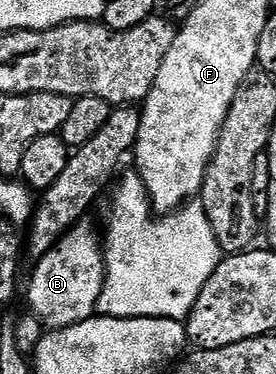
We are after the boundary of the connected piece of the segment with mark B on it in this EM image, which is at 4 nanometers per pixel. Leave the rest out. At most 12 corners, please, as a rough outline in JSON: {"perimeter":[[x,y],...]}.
{"perimeter":[[86,217],[28,276],[28,310],[61,331],[97,314],[102,236]]}

